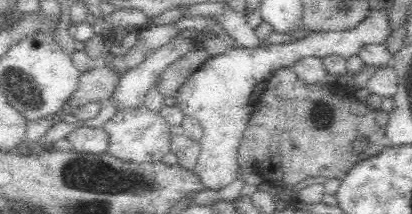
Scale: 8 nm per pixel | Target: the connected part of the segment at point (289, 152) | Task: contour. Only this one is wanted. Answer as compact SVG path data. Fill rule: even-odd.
M278 68L265 83L265 89L259 97L256 110L249 118L244 130L241 143L237 147L236 160L239 166L252 166L262 174L266 182L286 185L304 179L324 179L327 177L343 178L348 175L352 167L360 161L377 155L385 147L390 146L385 129L377 124L376 114L367 105L353 101L349 93L339 92L334 84L327 89L317 85L305 84L295 75L291 68ZM360 136L370 140L365 151L356 153L349 143Z

